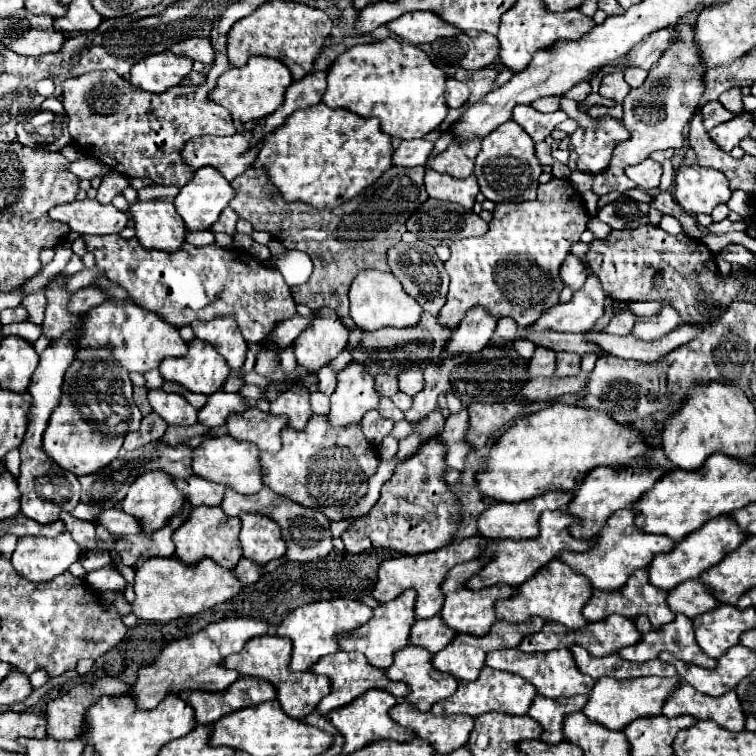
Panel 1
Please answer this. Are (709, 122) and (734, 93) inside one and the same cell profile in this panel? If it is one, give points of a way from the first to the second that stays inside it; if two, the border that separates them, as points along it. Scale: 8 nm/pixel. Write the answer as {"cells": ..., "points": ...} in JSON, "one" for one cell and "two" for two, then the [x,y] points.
{"cells":"two","points":[[717,101],[720,102],[720,104],[722,104],[722,106],[726,110],[729,110],[731,113],[737,115]]}

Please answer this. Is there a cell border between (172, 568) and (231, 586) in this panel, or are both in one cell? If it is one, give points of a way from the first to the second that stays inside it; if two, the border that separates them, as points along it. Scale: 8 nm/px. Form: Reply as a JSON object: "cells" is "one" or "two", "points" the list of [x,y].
{"cells":"one","points":[[200,582]]}

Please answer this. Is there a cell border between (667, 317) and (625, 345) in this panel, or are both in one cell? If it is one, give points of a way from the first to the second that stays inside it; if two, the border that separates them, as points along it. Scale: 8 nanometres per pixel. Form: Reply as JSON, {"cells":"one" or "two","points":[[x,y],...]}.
{"cells":"two","points":[[630,335],[645,341],[657,340],[662,336],[668,335],[670,332],[672,332],[672,330],[679,328],[681,326],[681,323]]}

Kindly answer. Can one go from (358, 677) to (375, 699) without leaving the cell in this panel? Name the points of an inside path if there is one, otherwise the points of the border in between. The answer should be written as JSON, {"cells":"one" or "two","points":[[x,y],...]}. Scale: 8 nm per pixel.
{"cells":"two","points":[[334,711],[346,706],[346,704],[351,704],[352,700],[364,695],[364,692],[373,689],[387,690],[398,700]]}

